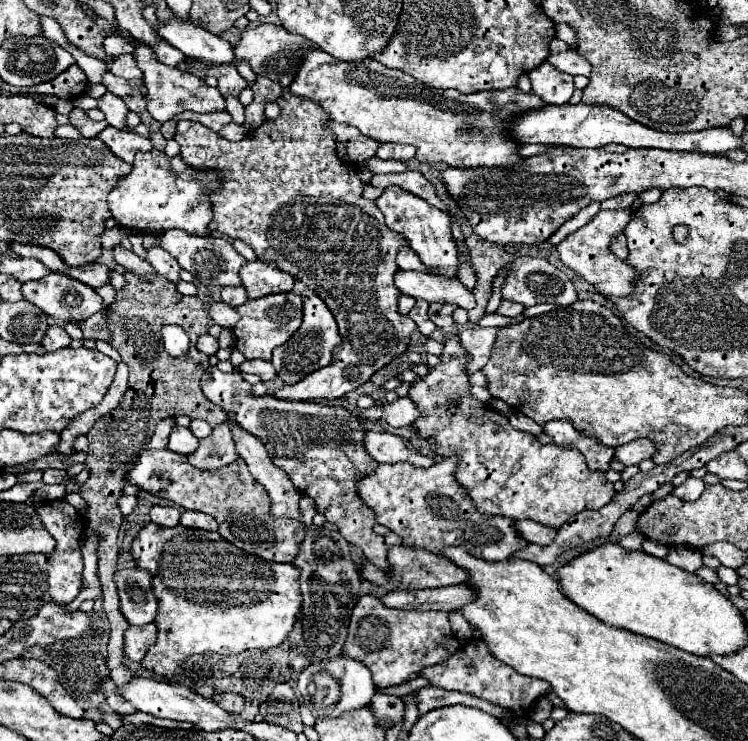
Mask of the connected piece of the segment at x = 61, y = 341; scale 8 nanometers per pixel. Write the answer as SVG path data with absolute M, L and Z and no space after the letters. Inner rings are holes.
M57 324L49 326L47 332L45 332L45 338L41 340L41 346L43 346L47 352L55 352L55 350L59 350L59 348L67 348L69 344L71 344L71 338L69 338L67 332L65 332L61 326L57 326Z

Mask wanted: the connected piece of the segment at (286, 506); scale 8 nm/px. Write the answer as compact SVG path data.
M227 420L227 424L233 430L233 438L237 442L237 454L247 462L251 476L267 490L271 498L271 514L277 518L291 518L301 522L301 510L299 510L301 494L289 482L287 474L281 468L273 466L263 442L247 434L233 420Z

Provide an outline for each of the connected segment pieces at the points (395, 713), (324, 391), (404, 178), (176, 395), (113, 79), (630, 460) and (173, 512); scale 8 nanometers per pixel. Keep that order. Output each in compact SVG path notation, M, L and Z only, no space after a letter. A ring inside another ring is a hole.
M375 694L369 708L373 710L375 718L381 718L381 722L401 722L405 714L405 704L397 696L385 696L385 694Z
M283 88L277 104L281 106L281 118L265 120L239 142L223 140L211 128L191 120L181 120L177 124L175 140L181 146L181 160L187 166L195 170L215 170L217 176L221 176L221 190L209 196L213 206L209 230L221 232L231 240L239 238L247 242L261 262L275 264L279 270L305 282L305 286L329 306L339 324L341 344L333 350L331 364L293 386L283 386L275 396L281 400L335 400L365 384L377 370L407 350L415 324L409 316L397 312L401 292L397 292L393 284L393 274L399 270L395 256L399 248L407 246L407 240L385 226L385 218L373 200L363 198L363 184L357 176L357 168L337 158L335 134L327 130L329 114L317 106L317 102L295 96L287 88Z
M401 172L401 174L375 174L371 180L371 186L377 188L389 188L389 186L399 186L419 198L423 198L425 202L429 202L431 206L437 206L441 210L445 210L441 198L435 194L435 188L425 180L425 176L421 172Z
M125 270L123 278L125 286L117 292L113 304L107 306L105 318L107 328L111 332L109 344L123 356L123 362L129 366L129 390L125 392L121 406L111 414L107 414L105 418L101 418L87 434L89 452L85 464L89 466L91 476L81 486L79 492L89 506L85 512L87 526L97 534L97 538L101 538L101 542L97 542L97 556L99 556L97 568L105 600L103 608L107 618L111 620L107 664L109 664L109 676L117 686L129 682L135 676L131 670L123 666L123 634L129 628L129 624L119 612L119 596L113 582L119 558L117 532L123 522L123 514L119 512L117 500L121 498L121 486L125 482L125 474L129 466L133 466L133 458L137 458L137 454L147 448L159 420L167 416L185 414L189 418L201 418L215 428L223 424L227 418L227 414L219 406L213 406L213 402L209 402L199 388L201 374L209 366L209 356L201 354L195 348L195 340L207 332L207 312L203 308L203 302L197 296L179 294L175 284L161 276L145 278L133 274L131 270ZM167 324L181 326L191 340L189 350L179 358L169 356L163 348L161 328Z
M105 72L103 78L101 78L101 82L103 82L103 84L107 86L107 90L109 90L111 94L115 94L115 96L127 98L127 96L131 94L131 86L127 84L127 80L123 80L123 78L119 78L119 76L111 74L111 72Z
M637 438L629 444L617 446L615 450L615 460L623 462L623 464L639 464L641 460L647 460L655 454L655 446L649 438Z
M153 506L149 512L151 522L159 524L159 526L177 526L179 524L179 508L173 506Z

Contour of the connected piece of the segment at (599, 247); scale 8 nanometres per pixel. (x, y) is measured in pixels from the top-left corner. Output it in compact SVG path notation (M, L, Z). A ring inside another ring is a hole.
M601 210L589 224L579 228L577 232L569 234L561 244L557 244L561 262L569 268L573 268L581 278L585 278L589 284L593 284L599 292L607 296L629 296L635 284L635 270L625 262L613 256L609 250L611 240L621 234L631 218L631 210Z

